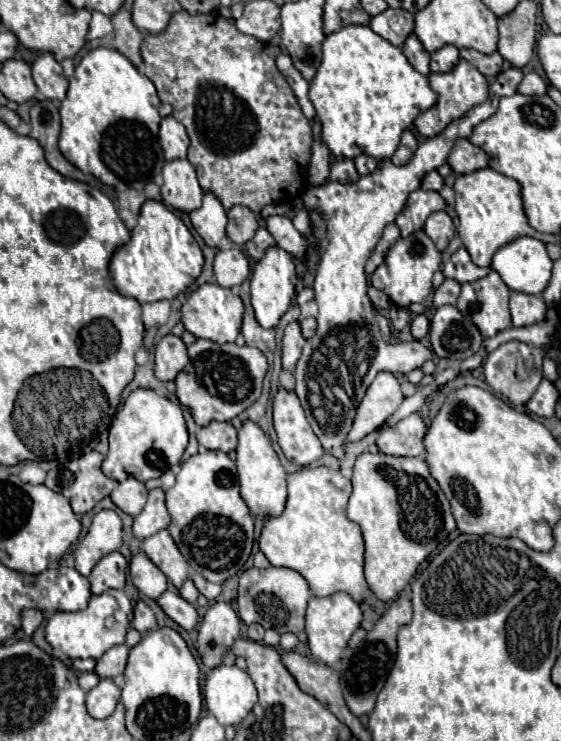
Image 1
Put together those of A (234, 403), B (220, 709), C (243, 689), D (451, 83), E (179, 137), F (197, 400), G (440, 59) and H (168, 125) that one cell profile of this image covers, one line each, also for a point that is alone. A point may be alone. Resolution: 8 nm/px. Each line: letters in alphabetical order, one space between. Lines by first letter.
A F
B C
D
E H
G

